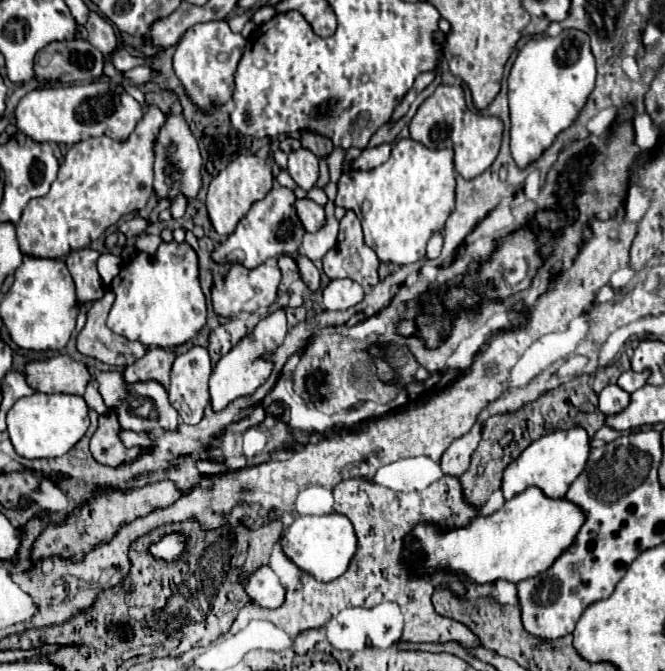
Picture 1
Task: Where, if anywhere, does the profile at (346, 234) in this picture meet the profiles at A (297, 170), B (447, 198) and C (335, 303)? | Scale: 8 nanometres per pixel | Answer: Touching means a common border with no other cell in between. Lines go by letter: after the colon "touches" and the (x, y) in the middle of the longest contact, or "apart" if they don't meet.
A: apart
B: touches (362, 234)
C: touches (351, 280)

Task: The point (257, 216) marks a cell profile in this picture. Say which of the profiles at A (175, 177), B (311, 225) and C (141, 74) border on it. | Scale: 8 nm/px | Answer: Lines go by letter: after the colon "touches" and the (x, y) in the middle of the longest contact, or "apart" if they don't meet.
A: apart
B: touches (298, 216)
C: apart

